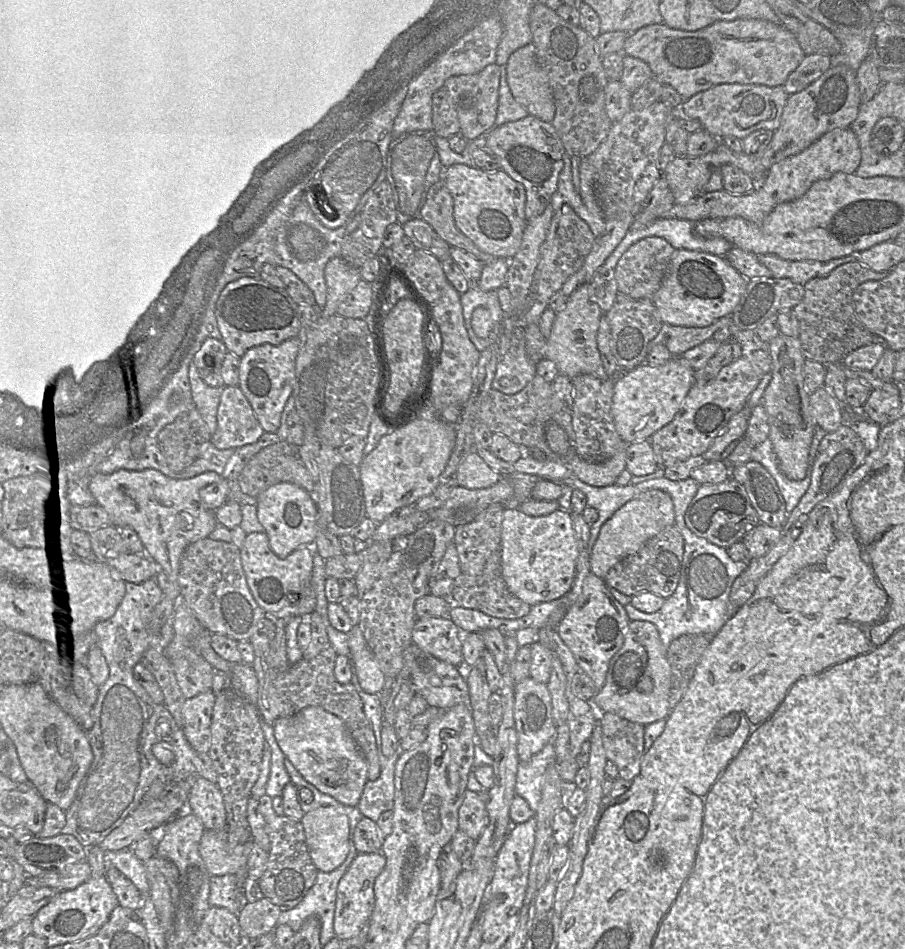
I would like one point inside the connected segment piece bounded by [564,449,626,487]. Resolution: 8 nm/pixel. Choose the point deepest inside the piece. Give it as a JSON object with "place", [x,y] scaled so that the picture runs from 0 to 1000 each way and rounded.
{"place":[670,498]}

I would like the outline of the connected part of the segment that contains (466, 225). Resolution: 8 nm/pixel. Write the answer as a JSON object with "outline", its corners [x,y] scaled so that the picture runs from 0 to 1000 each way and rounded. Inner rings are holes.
{"outline":[[[502,173],[492,176],[490,189],[501,209],[506,241],[534,266],[565,274],[571,267],[581,239],[581,200],[555,178],[538,181],[533,177]]]}

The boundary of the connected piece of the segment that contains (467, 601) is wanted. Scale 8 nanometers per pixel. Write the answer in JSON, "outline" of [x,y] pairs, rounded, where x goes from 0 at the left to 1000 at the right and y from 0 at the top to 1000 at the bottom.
{"outline":[[[554,576],[546,580],[539,587],[533,605],[527,607],[509,604],[503,611],[498,634],[510,641],[527,642],[541,649],[557,652],[570,652],[582,648],[587,639],[567,627],[555,607]]]}

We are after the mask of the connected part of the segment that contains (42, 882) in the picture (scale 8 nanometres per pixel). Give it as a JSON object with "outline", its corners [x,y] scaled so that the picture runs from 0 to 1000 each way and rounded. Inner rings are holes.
{"outline":[[[95,907],[77,910],[69,916],[55,918],[44,923],[29,923],[28,932],[38,935],[55,935],[65,939],[77,938],[95,929],[101,923],[101,915]]]}

